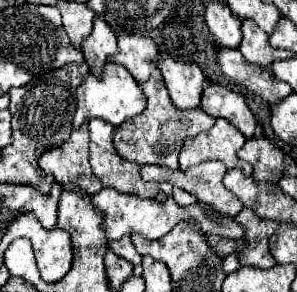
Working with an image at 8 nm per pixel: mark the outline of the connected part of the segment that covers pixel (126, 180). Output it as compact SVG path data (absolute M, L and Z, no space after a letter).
M91 119L89 133L91 133L89 163L93 167L93 173L101 179L105 187L113 187L119 193L137 195L143 199L153 199L159 193L159 183L141 181L139 165L131 161L123 161L123 157L117 155L111 143L113 137L111 123L103 119Z

